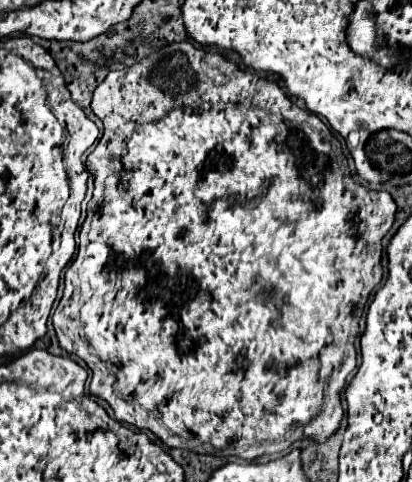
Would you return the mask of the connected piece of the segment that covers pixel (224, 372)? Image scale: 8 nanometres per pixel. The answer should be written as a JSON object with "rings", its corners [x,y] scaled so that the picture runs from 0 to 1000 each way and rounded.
{"rings":[[[447,85],[447,89],[413,89],[403,98],[393,98],[388,106],[350,118],[345,127],[325,131],[320,139],[301,139],[296,147],[267,147],[262,160],[233,180],[228,189],[228,205],[223,205],[223,230],[228,239],[248,251],[252,259],[252,280],[243,288],[243,297],[233,301],[233,309],[214,322],[214,355],[228,363],[228,409],[223,409],[223,425],[214,434],[209,459],[199,463],[194,475],[194,496],[189,496],[189,525],[184,537],[175,541],[175,550],[160,562],[160,595],[155,595],[155,612],[146,620],[146,633],[126,658],[131,678],[136,678],[136,695],[146,707],[146,720],[155,728],[165,728],[170,737],[189,737],[199,749],[209,749],[209,757],[223,766],[228,786],[218,795],[218,815],[252,828],[272,849],[277,861],[291,878],[316,878],[335,890],[359,890],[369,894],[398,923],[408,927],[432,927],[432,932],[456,932],[466,940],[505,940],[505,944],[524,944],[524,948],[583,948],[583,952],[621,952],[631,944],[665,944],[665,940],[684,940],[694,936],[709,919],[738,911],[757,911],[767,919],[791,919],[796,907],[806,907],[820,890],[825,890],[825,873],[830,873],[830,844],[825,844],[825,824],[820,824],[820,799],[835,799],[840,778],[864,761],[864,728],[859,728],[859,695],[854,695],[854,674],[859,674],[859,691],[869,683],[869,662],[883,645],[883,629],[893,624],[903,600],[922,587],[927,579],[927,550],[922,550],[922,529],[927,529],[927,492],[942,483],[942,475],[956,463],[956,442],[961,442],[961,421],[951,413],[951,405],[942,396],[898,396],[893,388],[879,388],[874,380],[864,384],[850,367],[845,355],[845,338],[840,326],[830,322],[825,309],[825,293],[801,276],[801,268],[757,239],[757,259],[733,259],[752,247],[752,234],[728,226],[723,218],[714,218],[704,210],[704,201],[680,185],[680,176],[670,168],[655,168],[646,160],[631,160],[621,151],[597,151],[583,139],[573,139],[568,131],[558,131],[544,114],[534,110],[510,110],[500,102],[471,98],[466,89]]]}

